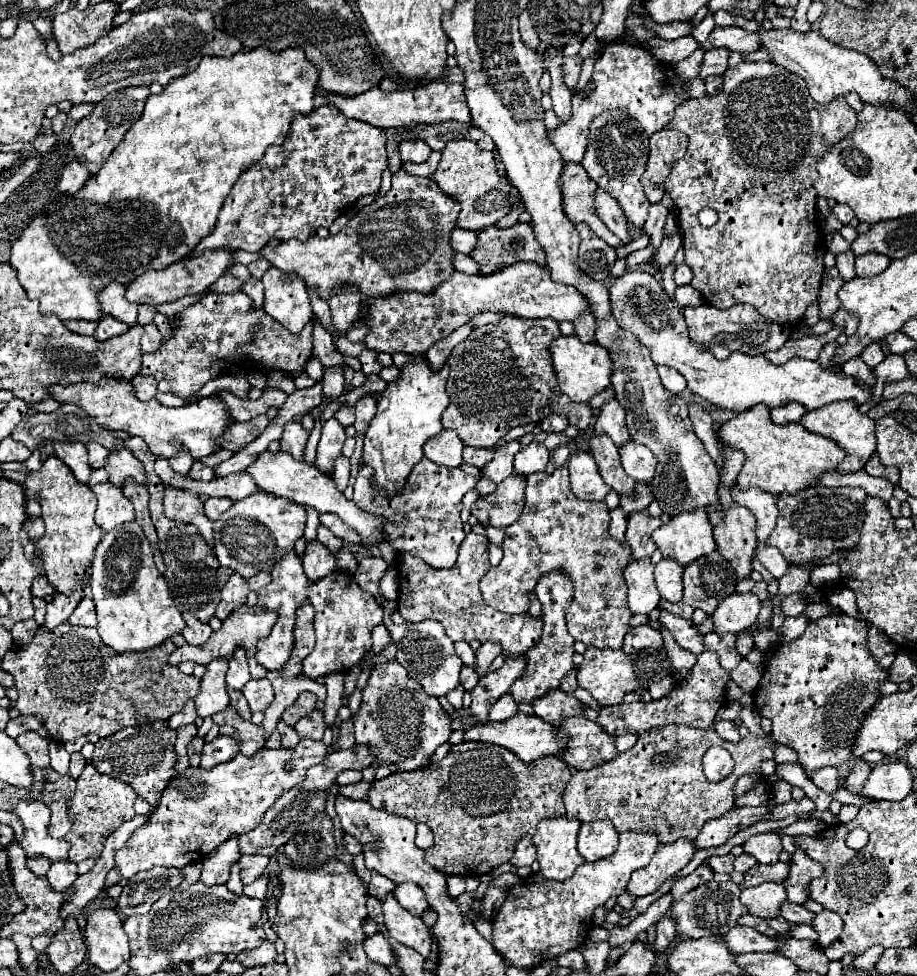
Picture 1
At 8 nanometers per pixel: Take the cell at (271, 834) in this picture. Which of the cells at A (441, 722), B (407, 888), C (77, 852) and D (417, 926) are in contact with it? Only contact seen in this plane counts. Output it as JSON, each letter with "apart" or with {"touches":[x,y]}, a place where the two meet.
{"A":{"touches":[367,749]},"B":"apart","C":"apart","D":"apart"}

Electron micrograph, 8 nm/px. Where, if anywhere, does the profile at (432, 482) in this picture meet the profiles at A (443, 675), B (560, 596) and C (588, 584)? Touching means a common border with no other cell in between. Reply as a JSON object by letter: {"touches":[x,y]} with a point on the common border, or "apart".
{"A":"apart","B":"apart","C":"apart"}

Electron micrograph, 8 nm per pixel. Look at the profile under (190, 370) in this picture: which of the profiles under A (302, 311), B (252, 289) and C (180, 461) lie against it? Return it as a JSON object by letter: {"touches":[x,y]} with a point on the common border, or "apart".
{"A":{"touches":[284,325]},"B":{"touches":[251,300]},"C":"apart"}

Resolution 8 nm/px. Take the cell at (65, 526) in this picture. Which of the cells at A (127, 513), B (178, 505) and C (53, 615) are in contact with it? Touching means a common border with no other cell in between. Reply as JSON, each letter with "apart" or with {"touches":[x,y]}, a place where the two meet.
{"A":{"touches":[95,510]},"B":"apart","C":{"touches":[69,594]}}

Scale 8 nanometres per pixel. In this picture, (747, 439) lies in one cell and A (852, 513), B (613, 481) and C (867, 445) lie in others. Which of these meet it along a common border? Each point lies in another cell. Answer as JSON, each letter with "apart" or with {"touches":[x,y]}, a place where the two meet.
{"A":{"touches":[797,492]},"B":"apart","C":{"touches":[829,439]}}

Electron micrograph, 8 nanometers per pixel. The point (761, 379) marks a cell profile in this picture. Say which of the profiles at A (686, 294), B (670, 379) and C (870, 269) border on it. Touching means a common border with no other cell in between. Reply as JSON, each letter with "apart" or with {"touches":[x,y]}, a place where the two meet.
{"A":{"touches":[676,303]},"B":{"touches":[676,370]},"C":"apart"}

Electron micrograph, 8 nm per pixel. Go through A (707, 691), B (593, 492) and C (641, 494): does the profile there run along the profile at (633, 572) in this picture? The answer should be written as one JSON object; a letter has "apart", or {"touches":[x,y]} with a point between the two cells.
{"A":"apart","B":"apart","C":"apart"}

